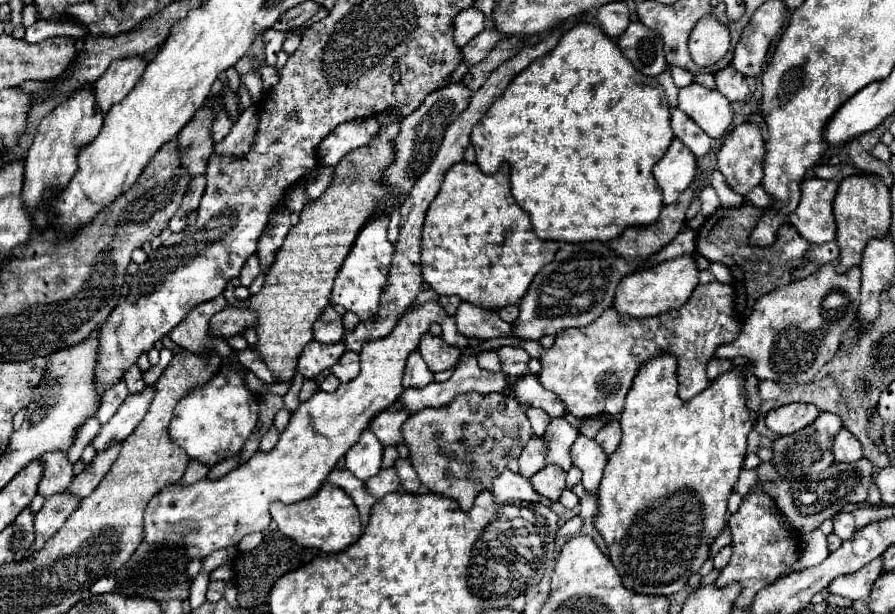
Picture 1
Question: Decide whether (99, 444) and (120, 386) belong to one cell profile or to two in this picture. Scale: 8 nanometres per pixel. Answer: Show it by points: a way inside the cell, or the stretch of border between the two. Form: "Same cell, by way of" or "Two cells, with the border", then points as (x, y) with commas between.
Two cells, with the border (101, 425), (107, 424), (110, 421), (110, 418), (114, 416), (122, 402), (131, 393)

